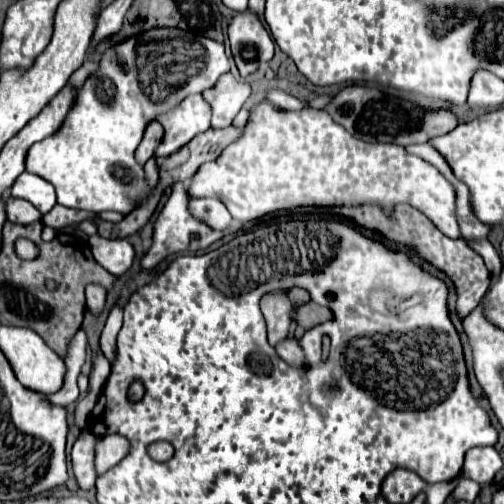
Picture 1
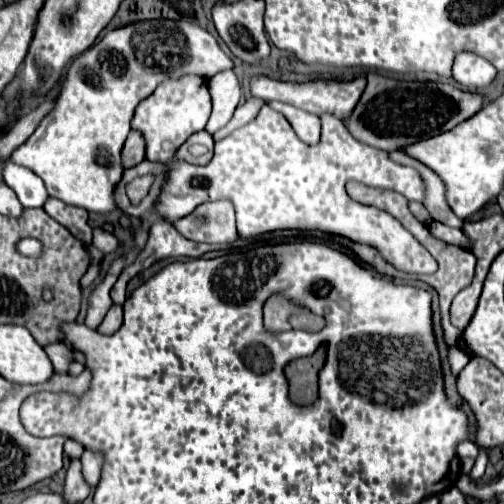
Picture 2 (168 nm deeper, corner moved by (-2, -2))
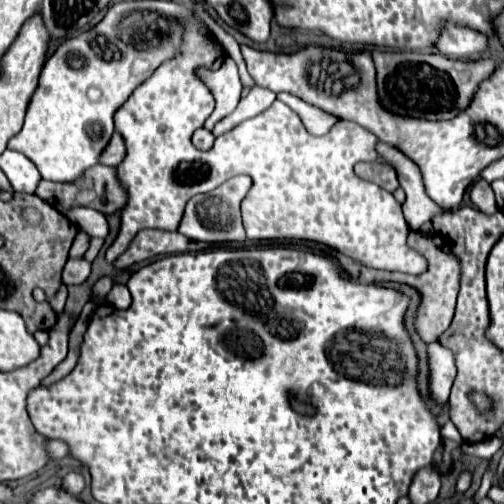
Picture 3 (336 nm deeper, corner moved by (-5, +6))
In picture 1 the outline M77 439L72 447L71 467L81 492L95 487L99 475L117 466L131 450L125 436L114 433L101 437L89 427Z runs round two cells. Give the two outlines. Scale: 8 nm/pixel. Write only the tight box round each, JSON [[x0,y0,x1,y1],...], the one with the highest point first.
[[71,427,102,492],[95,434,130,475]]

